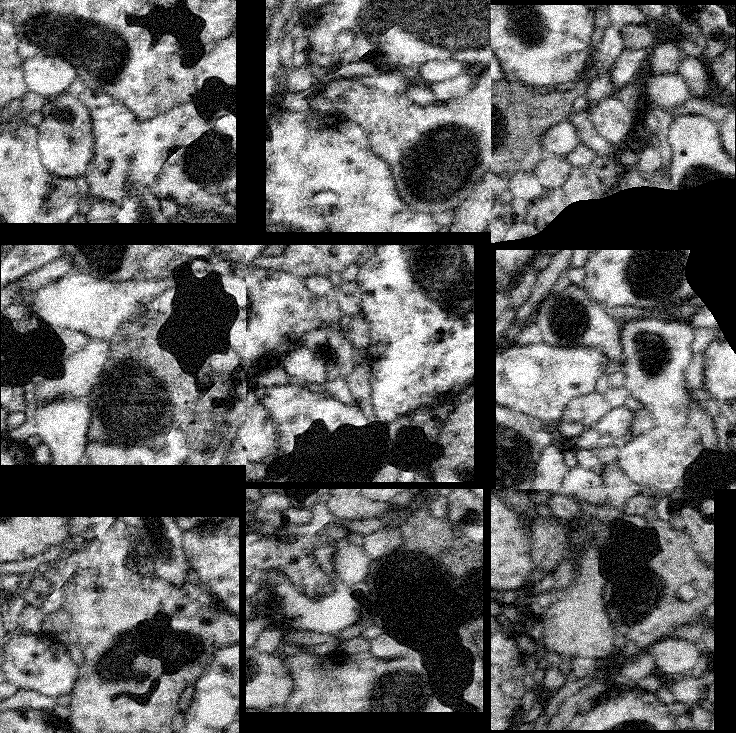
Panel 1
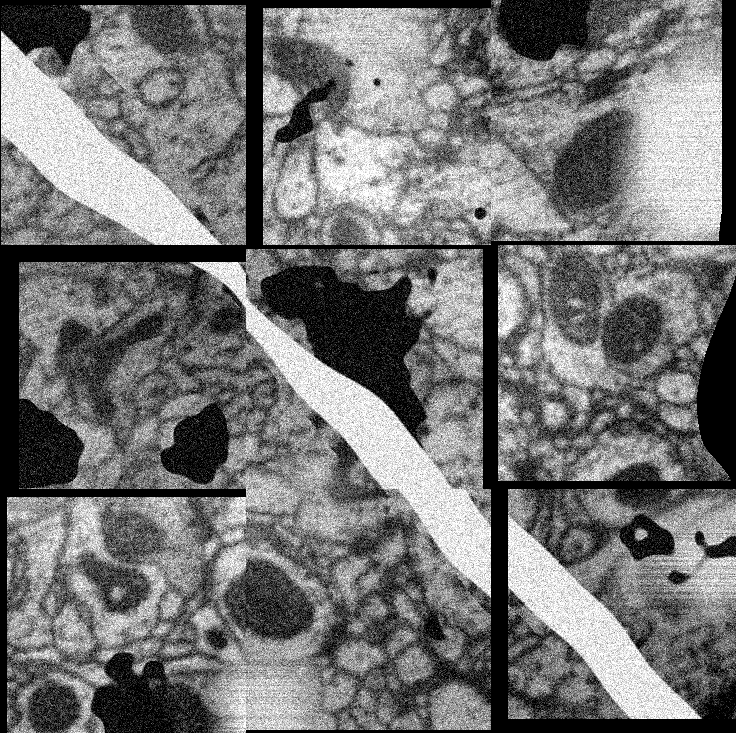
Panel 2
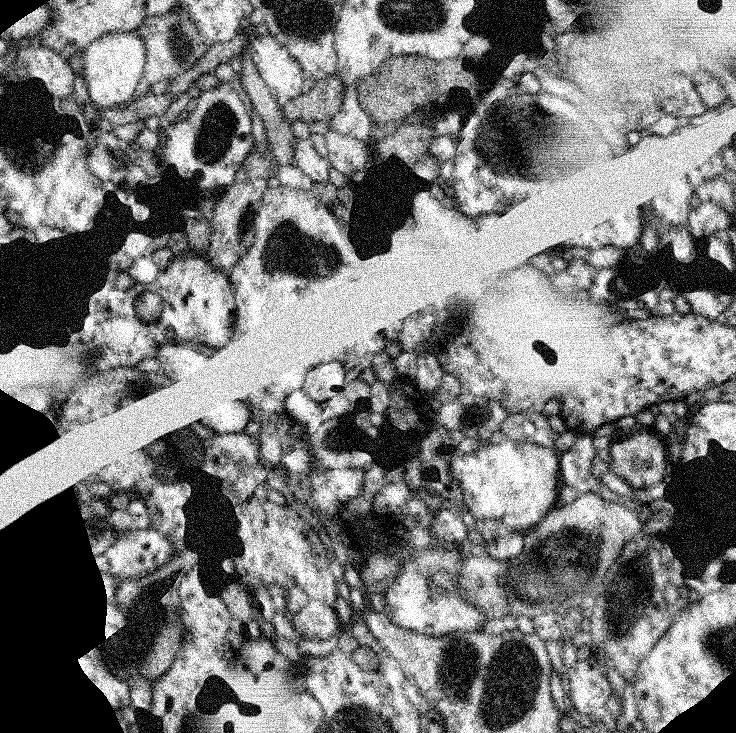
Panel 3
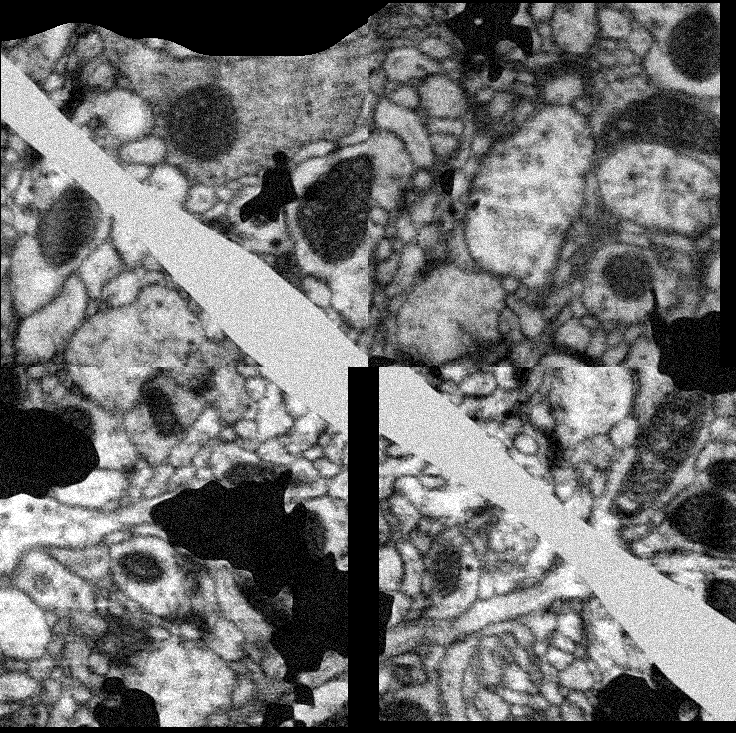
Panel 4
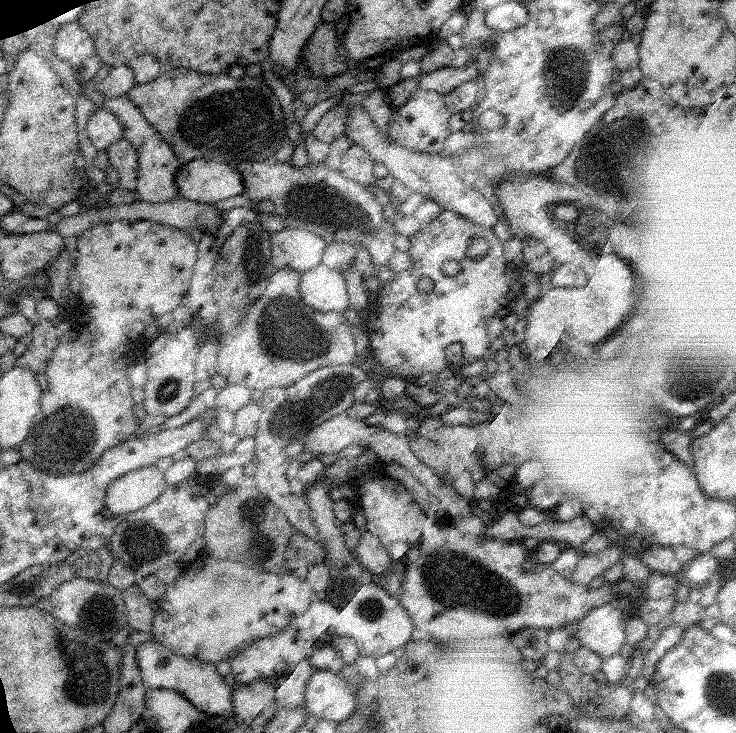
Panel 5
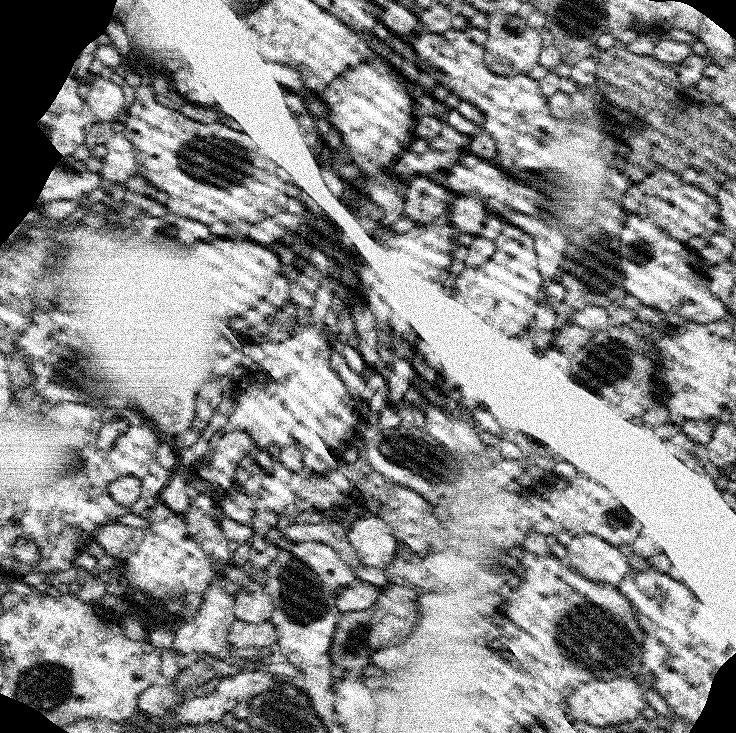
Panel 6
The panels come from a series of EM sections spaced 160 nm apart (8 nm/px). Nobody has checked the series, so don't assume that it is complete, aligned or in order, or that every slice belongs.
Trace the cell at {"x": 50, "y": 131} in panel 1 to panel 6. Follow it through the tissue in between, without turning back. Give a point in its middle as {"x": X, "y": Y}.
{"x": 373, "y": 538}

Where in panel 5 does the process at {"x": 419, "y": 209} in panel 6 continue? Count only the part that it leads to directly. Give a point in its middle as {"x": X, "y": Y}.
{"x": 547, "y": 493}

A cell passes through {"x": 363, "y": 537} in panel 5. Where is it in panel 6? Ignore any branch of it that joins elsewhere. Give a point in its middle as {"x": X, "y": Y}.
{"x": 551, "y": 241}

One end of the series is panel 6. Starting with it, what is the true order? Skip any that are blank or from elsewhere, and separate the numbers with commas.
6, 5, 4, 3, 2, 1

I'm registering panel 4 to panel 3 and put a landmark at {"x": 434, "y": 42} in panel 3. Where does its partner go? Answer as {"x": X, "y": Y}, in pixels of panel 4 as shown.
{"x": 184, "y": 342}

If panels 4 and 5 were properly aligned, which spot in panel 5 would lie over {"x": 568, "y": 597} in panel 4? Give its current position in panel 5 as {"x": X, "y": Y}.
{"x": 483, "y": 170}

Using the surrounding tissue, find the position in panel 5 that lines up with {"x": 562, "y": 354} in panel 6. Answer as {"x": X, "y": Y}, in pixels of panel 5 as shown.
{"x": 300, "y": 516}

